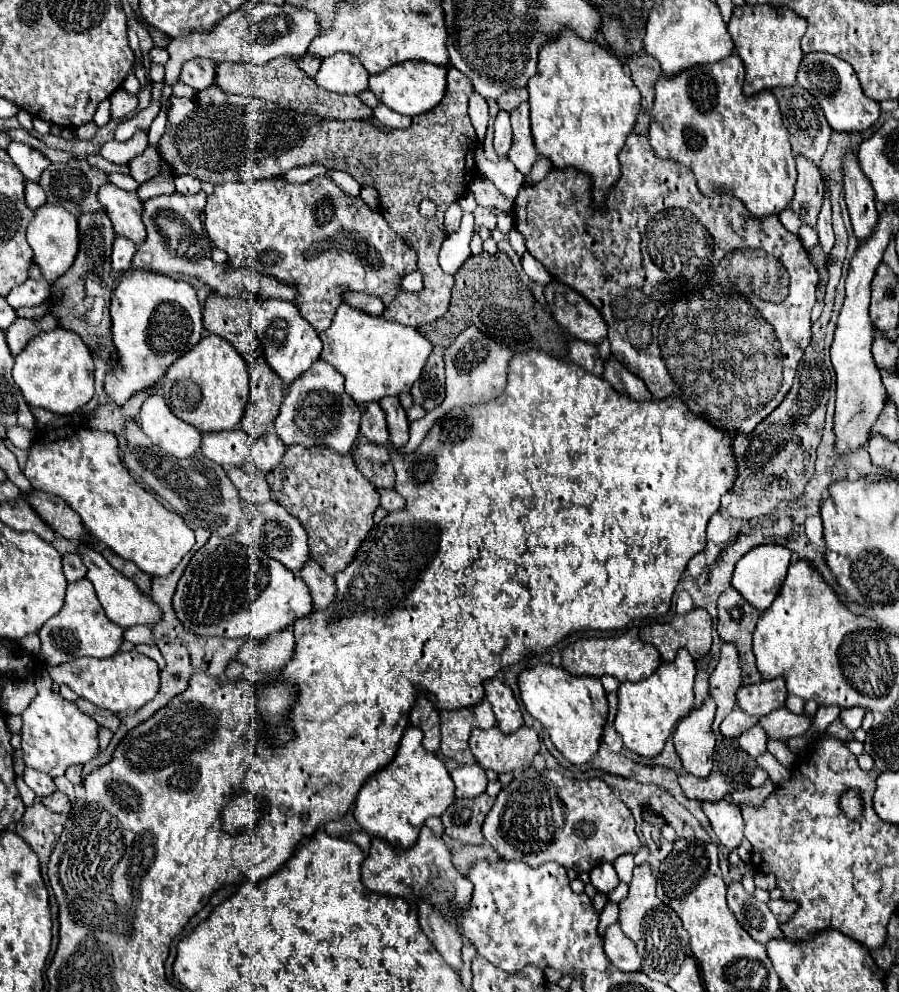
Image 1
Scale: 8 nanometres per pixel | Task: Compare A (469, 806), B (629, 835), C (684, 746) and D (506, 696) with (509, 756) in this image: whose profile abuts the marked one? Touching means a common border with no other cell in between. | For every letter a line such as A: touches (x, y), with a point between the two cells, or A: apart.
A: apart
B: touches (522, 769)
C: apart
D: touches (508, 733)

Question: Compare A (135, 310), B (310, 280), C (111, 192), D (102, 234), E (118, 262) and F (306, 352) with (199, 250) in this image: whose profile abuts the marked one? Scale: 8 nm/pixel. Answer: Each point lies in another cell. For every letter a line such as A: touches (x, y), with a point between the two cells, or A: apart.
A: touches (149, 271)
B: touches (267, 275)
C: touches (143, 225)
D: apart
E: touches (132, 257)
F: touches (276, 298)

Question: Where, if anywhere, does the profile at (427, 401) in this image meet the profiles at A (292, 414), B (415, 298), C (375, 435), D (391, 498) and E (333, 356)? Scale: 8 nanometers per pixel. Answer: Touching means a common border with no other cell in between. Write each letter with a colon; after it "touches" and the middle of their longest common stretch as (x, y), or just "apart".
A: apart
B: apart
C: apart
D: apart
E: touches (421, 371)

